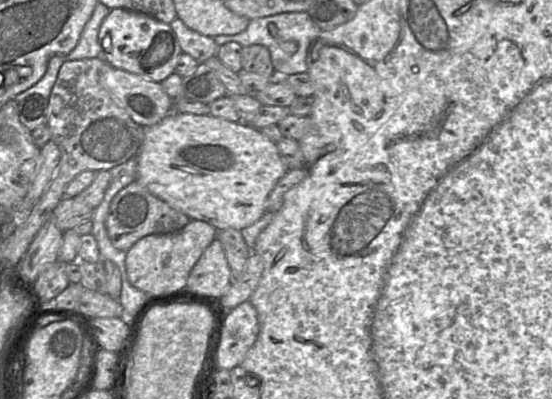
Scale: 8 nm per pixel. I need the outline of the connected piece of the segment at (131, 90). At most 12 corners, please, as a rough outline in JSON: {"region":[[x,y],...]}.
{"region":[[105,65],[101,85],[140,126],[160,122],[173,100],[160,82]]}

